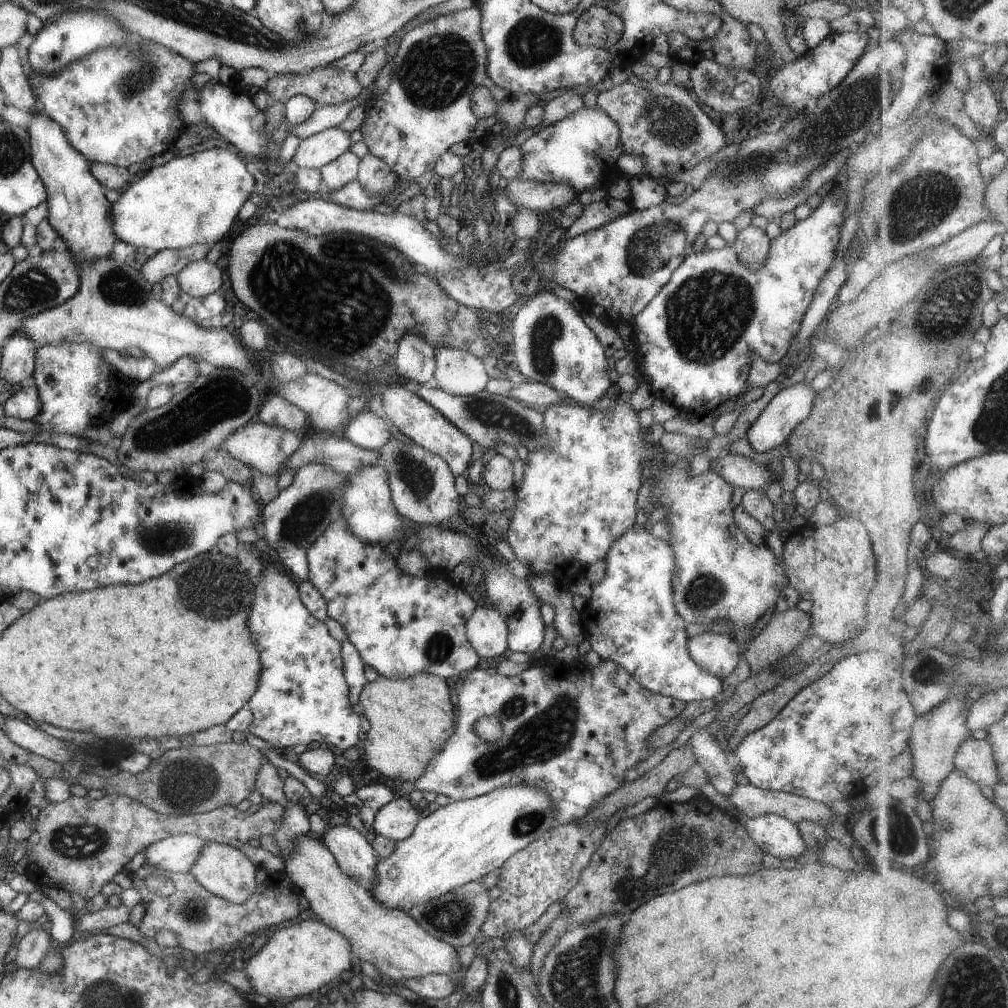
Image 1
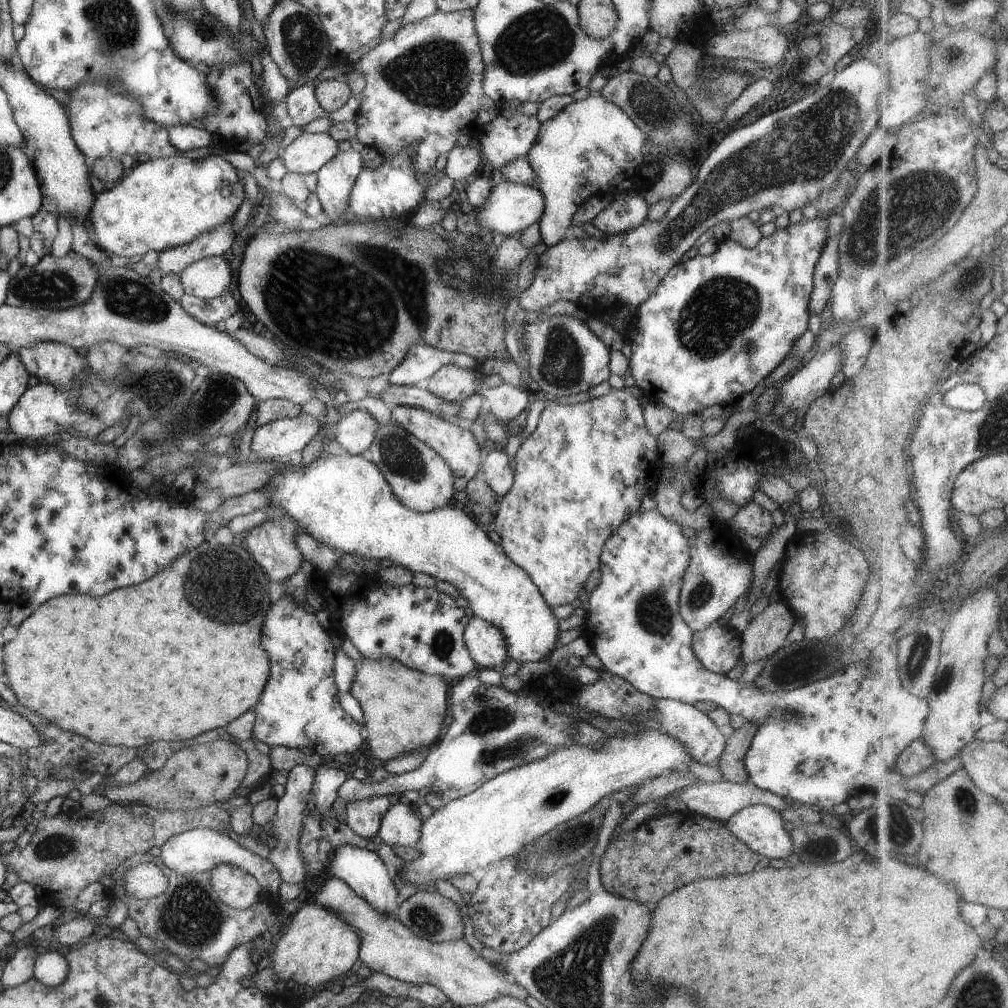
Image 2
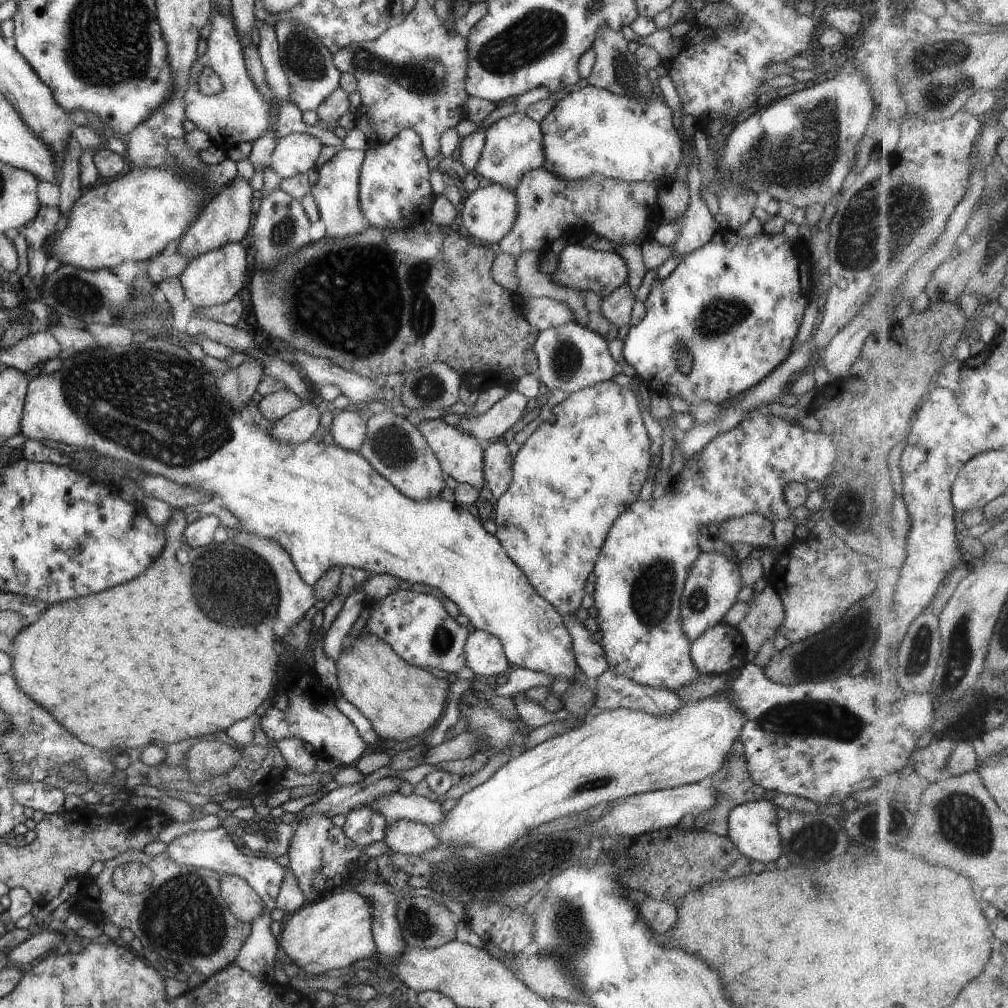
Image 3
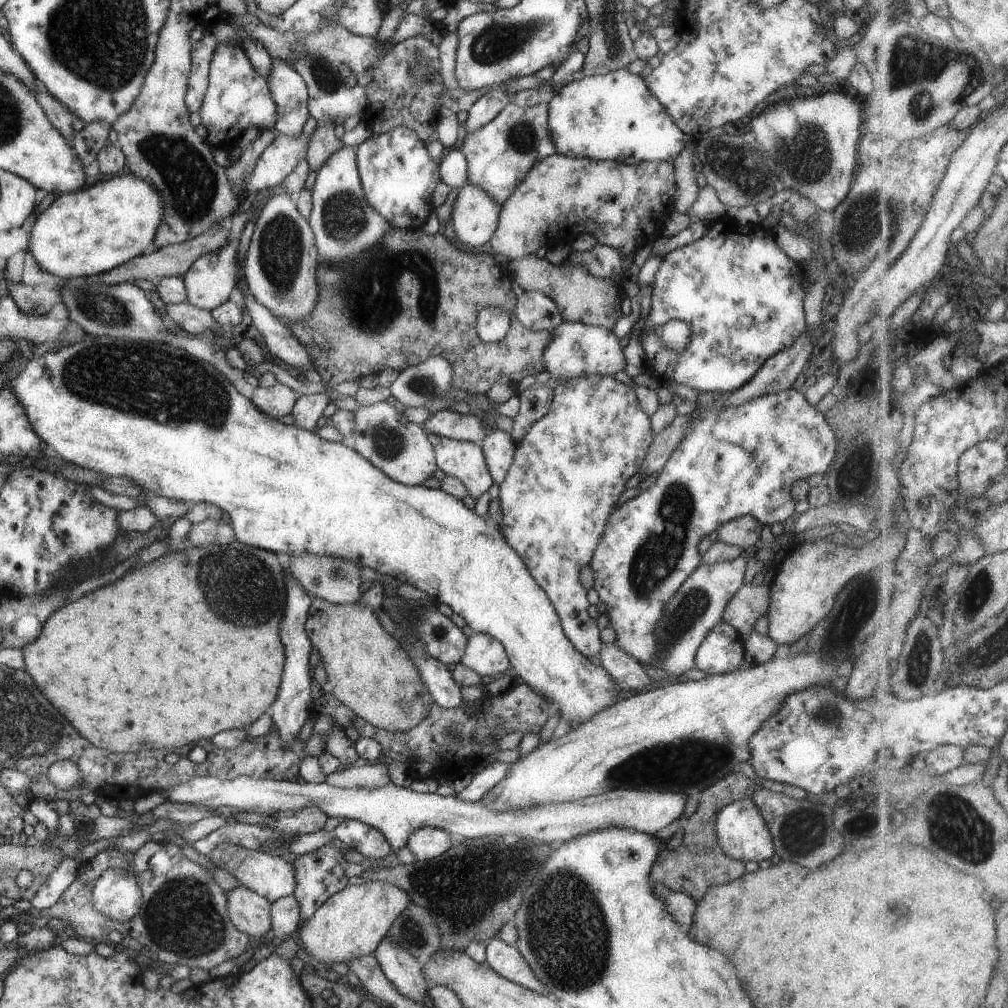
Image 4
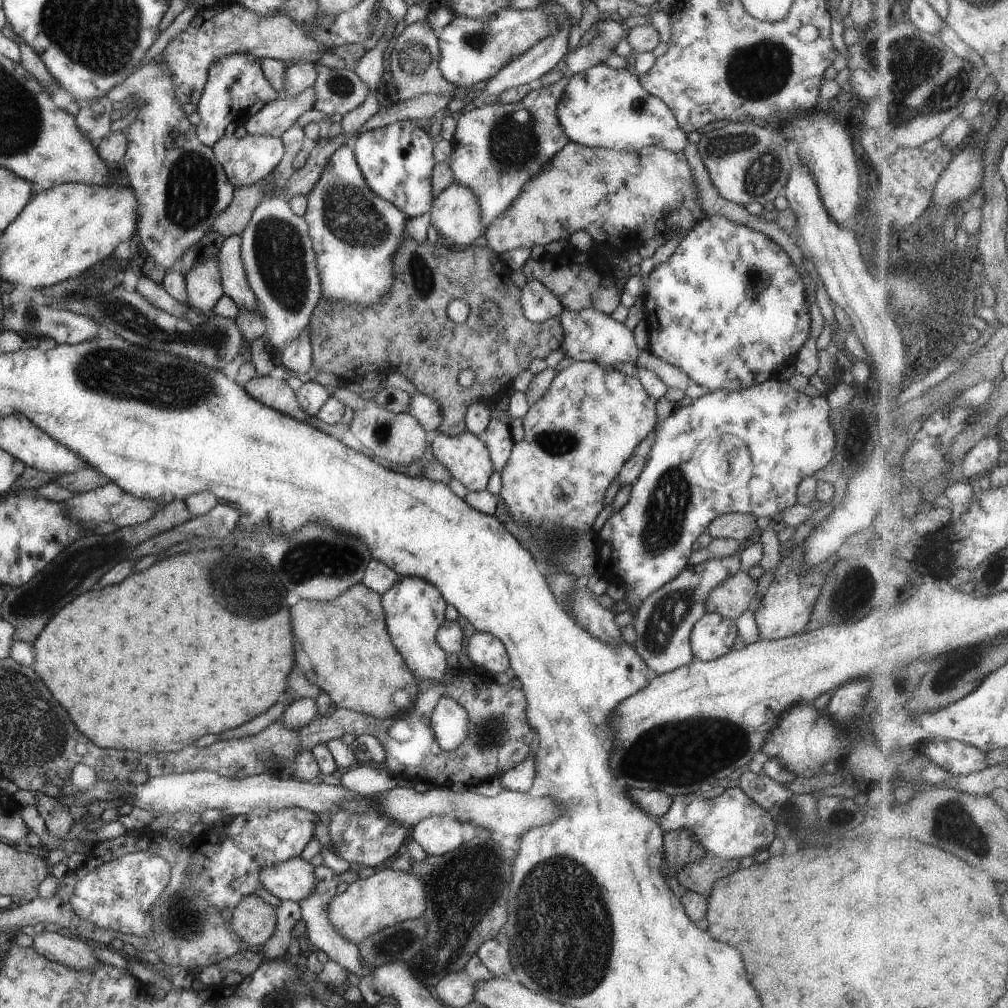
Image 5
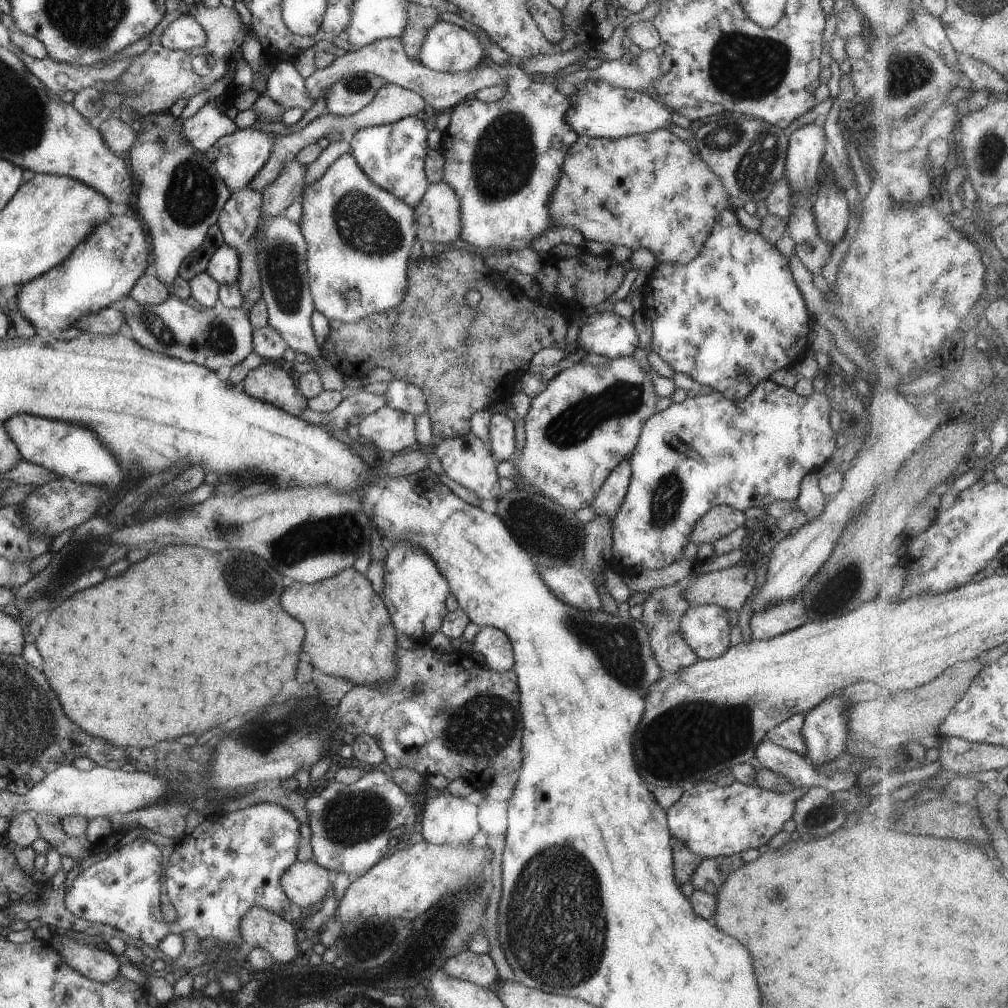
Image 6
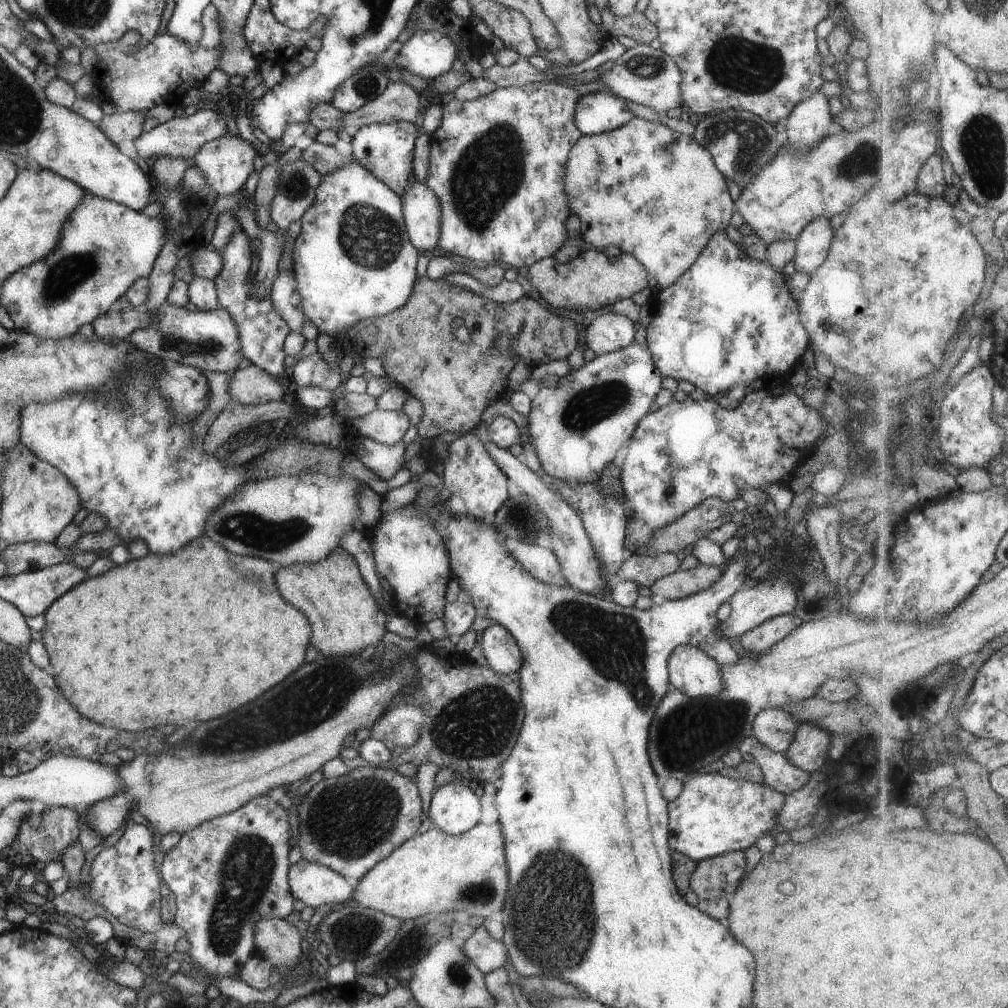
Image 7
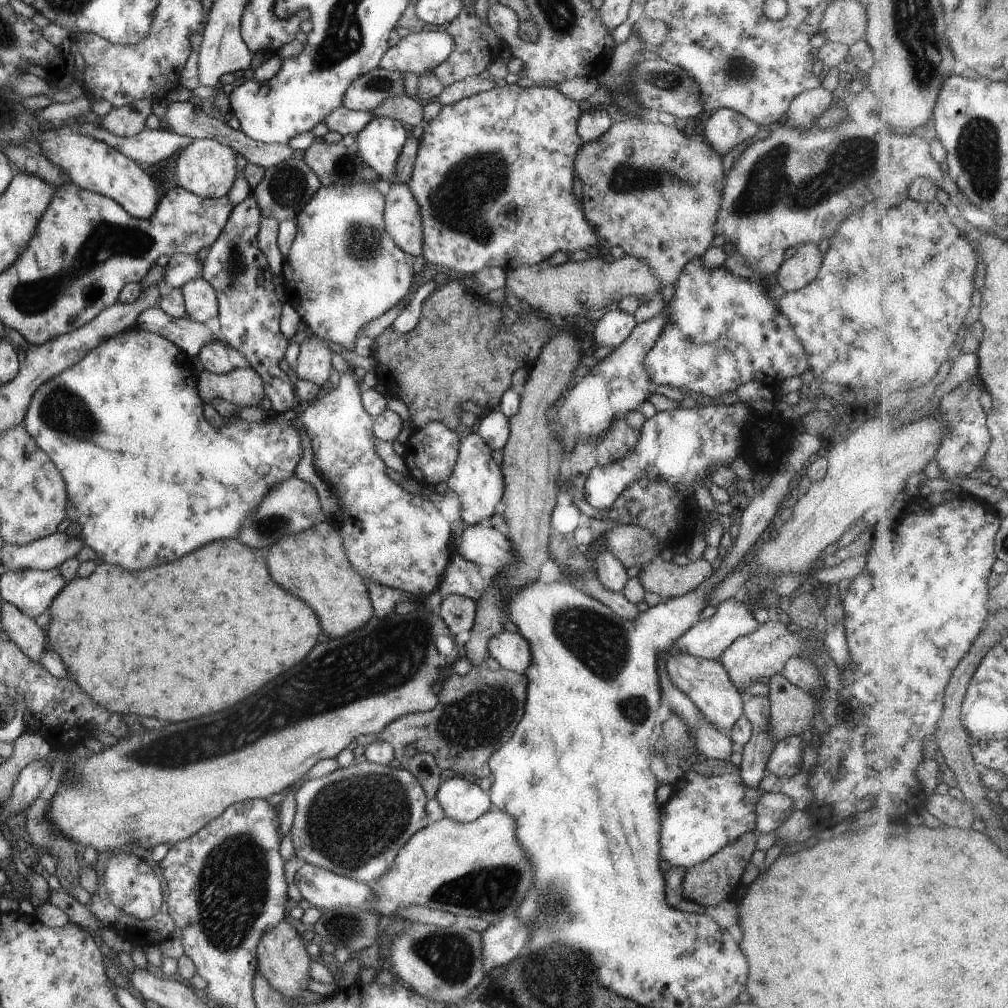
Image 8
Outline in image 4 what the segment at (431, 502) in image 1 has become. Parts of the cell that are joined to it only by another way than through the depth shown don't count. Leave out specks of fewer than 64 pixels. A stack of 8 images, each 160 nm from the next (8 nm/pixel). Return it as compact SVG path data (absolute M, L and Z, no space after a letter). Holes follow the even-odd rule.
M387 401L359 407L354 413L353 449L391 480L407 485L421 485L436 468L434 450L421 425L409 422Z

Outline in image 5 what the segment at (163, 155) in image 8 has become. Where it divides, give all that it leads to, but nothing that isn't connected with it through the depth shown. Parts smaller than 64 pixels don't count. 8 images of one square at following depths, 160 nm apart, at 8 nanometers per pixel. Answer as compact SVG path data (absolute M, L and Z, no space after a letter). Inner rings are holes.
M232 53L215 58L209 64L207 80L196 104L196 112L199 114L200 120L194 126L197 140L203 146L212 149L213 144L223 138L226 126L231 122L235 122L241 110L251 107L252 103L261 100L263 104L267 104L267 102L281 97L263 77L259 62L259 59L250 57L249 54Z

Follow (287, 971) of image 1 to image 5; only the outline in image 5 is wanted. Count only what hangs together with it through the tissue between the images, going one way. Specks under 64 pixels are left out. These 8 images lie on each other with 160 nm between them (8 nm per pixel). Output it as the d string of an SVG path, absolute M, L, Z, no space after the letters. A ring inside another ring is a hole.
M385 864L375 874L348 884L344 892L333 897L327 910L333 928L337 928L337 934L341 932L343 938L357 945L381 928L421 916L423 904L423 886L419 878L410 871L392 870Z

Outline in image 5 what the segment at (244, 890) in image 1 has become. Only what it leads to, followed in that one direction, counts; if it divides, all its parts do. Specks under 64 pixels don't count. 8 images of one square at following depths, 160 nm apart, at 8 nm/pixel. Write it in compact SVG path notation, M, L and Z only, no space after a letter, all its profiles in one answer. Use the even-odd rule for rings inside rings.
M256 895L245 896L232 908L230 920L233 932L240 938L242 946L259 949L275 930L275 910Z

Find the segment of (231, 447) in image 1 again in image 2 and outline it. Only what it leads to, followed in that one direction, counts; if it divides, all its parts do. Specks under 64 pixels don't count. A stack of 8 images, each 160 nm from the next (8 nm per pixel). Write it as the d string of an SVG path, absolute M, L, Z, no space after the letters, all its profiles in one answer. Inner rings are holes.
M301 412L293 418L285 417L264 425L256 425L251 436L251 455L259 460L287 459L288 454L299 452L313 438L321 428L320 422L321 419Z

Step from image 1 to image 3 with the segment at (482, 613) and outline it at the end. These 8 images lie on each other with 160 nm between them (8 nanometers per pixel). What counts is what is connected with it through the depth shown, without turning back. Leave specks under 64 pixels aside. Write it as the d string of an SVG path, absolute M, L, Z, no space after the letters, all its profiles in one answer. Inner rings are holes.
M470 629L463 650L466 666L476 675L497 677L510 668L498 638L484 630Z

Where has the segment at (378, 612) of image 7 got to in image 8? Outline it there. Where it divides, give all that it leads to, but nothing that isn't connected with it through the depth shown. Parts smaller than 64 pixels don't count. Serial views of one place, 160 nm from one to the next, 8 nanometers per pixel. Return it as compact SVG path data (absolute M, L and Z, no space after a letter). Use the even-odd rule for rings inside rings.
M327 521L315 523L294 535L271 543L266 551L267 568L283 590L303 600L319 618L321 632L329 638L343 636L363 626L371 616L367 584L349 564L340 534Z

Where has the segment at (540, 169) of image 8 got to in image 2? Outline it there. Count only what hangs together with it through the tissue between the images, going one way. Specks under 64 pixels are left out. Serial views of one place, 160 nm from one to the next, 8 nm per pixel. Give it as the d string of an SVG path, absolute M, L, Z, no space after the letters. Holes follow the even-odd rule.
M499 114L489 122L482 136L477 138L476 141L479 142L479 150L487 159L487 163L492 167L492 170L498 169L504 164L511 162L514 158L526 156L527 151L531 148L533 142L535 142L539 127L540 122L535 115L521 115L507 120Z

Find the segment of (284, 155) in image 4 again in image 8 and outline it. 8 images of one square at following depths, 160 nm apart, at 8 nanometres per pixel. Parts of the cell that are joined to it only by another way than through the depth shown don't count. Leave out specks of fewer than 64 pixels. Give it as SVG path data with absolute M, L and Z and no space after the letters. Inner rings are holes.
M195 139L189 146L182 148L174 162L174 181L190 193L204 199L216 199L226 196L239 170L235 163L232 148L213 139Z

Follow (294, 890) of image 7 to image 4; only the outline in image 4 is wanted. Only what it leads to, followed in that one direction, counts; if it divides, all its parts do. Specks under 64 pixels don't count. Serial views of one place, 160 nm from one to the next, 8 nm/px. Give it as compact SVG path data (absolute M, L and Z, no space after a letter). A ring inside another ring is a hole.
M232 843L217 844L206 856L213 862L215 867L223 868L233 878L239 880L245 888L256 892L270 903L276 901L279 897L291 895L293 892L295 886L293 865L285 862L280 857L246 849Z

